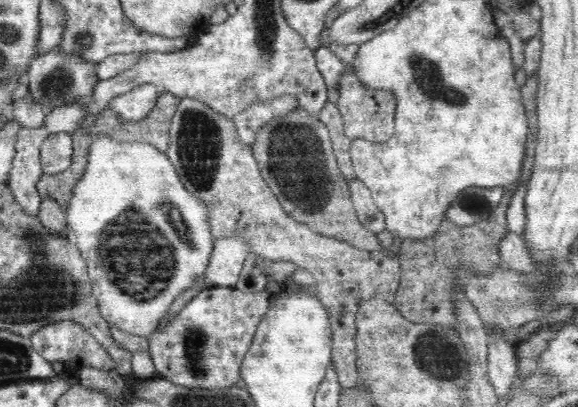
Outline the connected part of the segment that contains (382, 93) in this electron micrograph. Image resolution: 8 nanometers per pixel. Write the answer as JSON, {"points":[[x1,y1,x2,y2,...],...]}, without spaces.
{"points":[[332,42,329,47,341,59,341,62,346,64,346,73,340,80,339,85,337,85,337,91,340,94,337,105,340,115,344,119,345,136,349,138,349,141,363,138,373,143,385,143,394,134,397,100,395,100,394,93,391,91,365,87,359,82,359,78,355,77,355,74,351,72,351,63,357,59,359,47,361,46,339,46,335,42]]}

